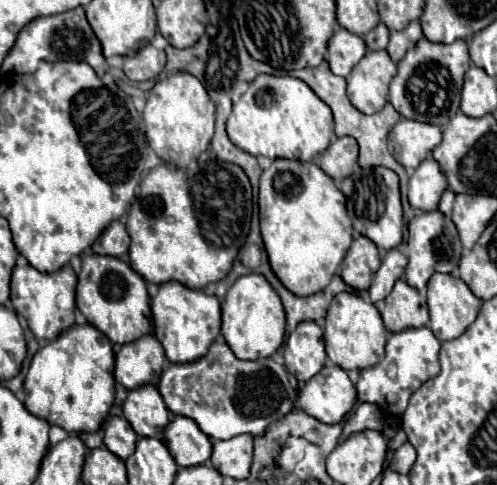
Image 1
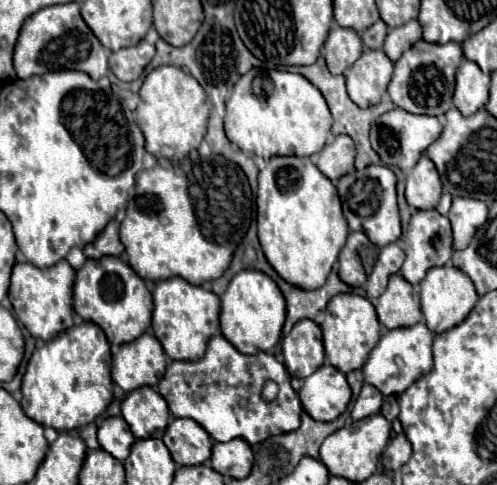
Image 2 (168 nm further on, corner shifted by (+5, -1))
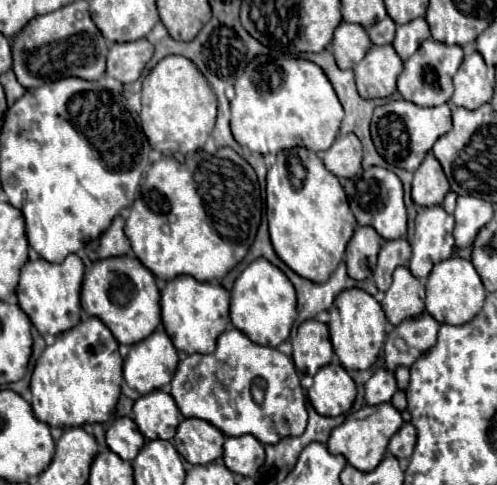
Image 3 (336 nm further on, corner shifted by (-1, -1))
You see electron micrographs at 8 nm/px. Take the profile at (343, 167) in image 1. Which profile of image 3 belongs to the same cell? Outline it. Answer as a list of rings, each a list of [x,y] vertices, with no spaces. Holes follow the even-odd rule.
[[[339,129],[339,135],[334,143],[321,155],[325,167],[339,179],[343,177],[355,177],[361,171],[361,141],[354,133],[343,134]]]

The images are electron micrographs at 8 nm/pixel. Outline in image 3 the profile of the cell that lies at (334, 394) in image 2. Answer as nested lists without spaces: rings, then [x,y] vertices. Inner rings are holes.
[[[331,361],[323,369],[319,369],[315,383],[307,391],[307,395],[319,415],[337,417],[351,409],[355,401],[355,383],[339,365],[339,361]]]

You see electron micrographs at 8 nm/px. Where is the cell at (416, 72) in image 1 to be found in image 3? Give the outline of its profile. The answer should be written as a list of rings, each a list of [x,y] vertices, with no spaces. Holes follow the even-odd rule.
[[[433,39],[423,41],[419,49],[405,61],[403,73],[397,79],[397,91],[403,99],[419,107],[437,107],[451,101],[453,93],[453,75],[457,73],[463,61],[463,49],[459,45],[443,45]]]

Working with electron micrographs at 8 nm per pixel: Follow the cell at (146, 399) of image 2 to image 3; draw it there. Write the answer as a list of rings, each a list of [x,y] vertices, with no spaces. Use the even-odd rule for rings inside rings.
[[[161,389],[141,395],[133,405],[133,419],[147,439],[173,439],[181,421],[173,397]]]

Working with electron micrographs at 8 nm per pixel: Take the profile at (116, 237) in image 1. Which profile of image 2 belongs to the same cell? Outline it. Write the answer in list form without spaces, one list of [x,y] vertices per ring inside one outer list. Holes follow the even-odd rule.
[[[115,219],[109,221],[105,231],[85,247],[85,255],[89,259],[101,259],[105,255],[121,255],[123,245],[119,241],[119,223]]]

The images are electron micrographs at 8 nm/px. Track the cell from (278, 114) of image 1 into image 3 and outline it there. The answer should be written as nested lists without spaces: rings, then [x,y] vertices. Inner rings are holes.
[[[261,59],[253,61],[247,65],[245,73],[235,81],[235,99],[231,101],[231,133],[235,141],[249,151],[267,155],[273,153],[277,155],[283,149],[293,149],[293,147],[307,147],[311,151],[325,151],[331,147],[331,143],[337,137],[339,125],[343,119],[343,107],[321,71],[311,61],[305,59],[283,59],[283,61],[271,61],[263,63]]]

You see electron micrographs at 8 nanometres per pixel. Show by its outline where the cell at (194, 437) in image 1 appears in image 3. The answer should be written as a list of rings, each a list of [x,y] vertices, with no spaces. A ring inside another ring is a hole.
[[[183,419],[173,437],[177,453],[193,465],[217,461],[223,455],[223,441],[225,435],[203,419]]]

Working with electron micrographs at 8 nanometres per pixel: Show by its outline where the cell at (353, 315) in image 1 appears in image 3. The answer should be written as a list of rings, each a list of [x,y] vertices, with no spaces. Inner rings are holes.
[[[347,289],[335,297],[329,315],[329,335],[341,365],[345,369],[369,369],[377,361],[377,355],[385,343],[387,317],[381,305],[361,289]]]

